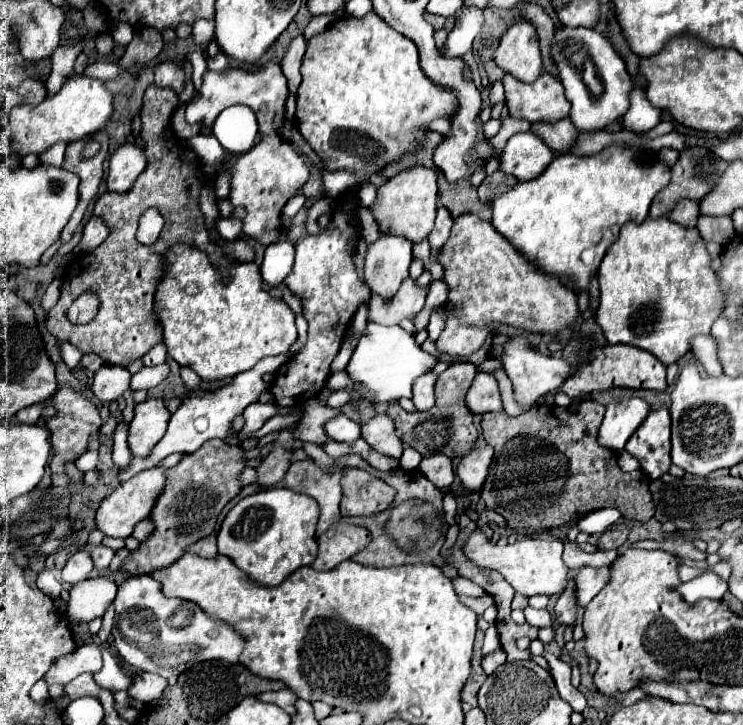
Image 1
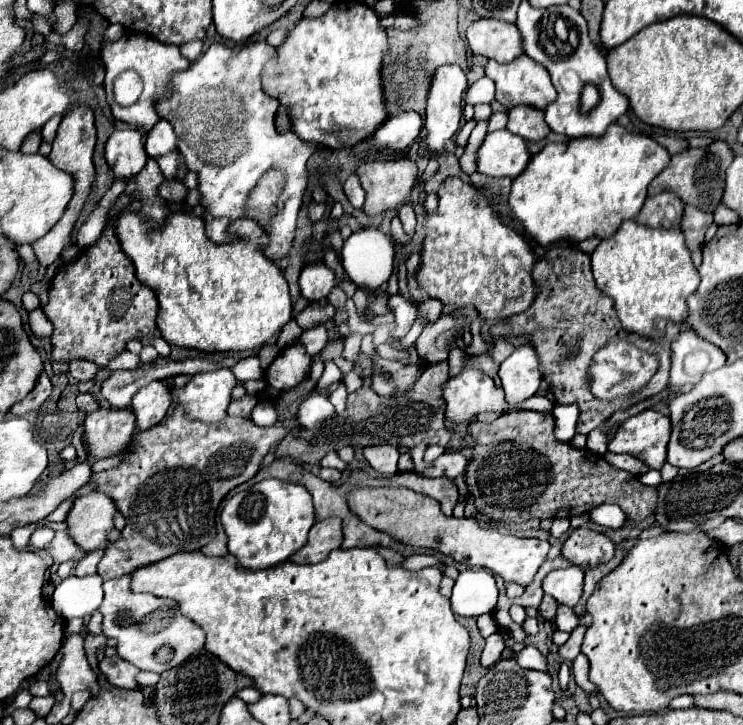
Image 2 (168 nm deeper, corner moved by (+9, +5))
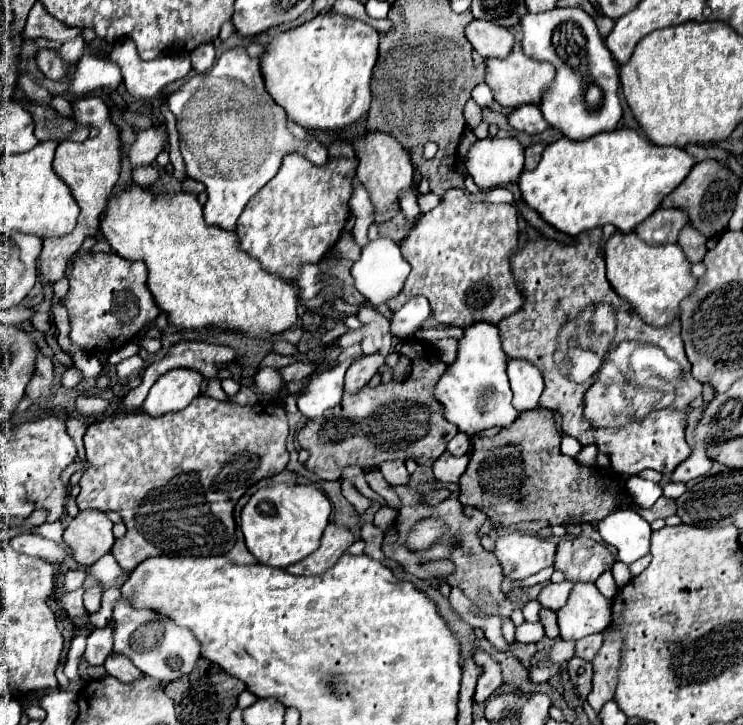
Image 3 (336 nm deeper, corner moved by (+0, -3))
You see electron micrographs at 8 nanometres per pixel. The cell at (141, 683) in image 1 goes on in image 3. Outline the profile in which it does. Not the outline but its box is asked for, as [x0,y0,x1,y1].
[103,654,141,682]

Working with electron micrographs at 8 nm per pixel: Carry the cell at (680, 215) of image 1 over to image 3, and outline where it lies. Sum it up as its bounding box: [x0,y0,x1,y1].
[635,208,685,244]

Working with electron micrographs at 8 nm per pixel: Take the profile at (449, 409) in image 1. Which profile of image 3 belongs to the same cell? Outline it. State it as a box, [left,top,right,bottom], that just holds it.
[299,338,459,480]

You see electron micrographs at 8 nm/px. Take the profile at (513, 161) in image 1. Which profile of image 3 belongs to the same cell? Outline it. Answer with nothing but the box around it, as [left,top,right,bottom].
[465,136,523,190]

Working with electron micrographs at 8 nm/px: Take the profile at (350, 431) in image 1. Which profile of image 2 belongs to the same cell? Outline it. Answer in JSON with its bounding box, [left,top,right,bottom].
[298,394,336,428]

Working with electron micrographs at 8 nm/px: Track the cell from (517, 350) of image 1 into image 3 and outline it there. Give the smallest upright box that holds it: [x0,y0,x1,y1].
[507,360,543,412]

